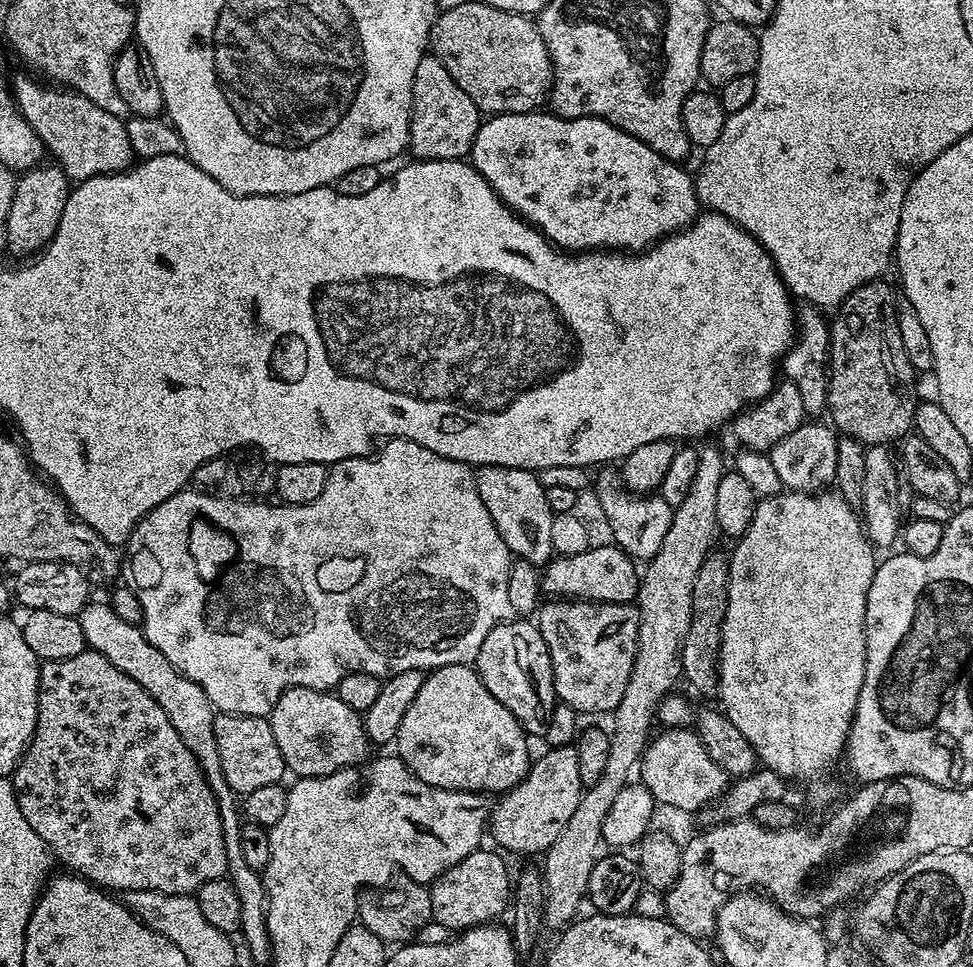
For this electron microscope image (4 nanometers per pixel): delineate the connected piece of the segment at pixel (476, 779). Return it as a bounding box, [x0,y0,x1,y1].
[394,664,530,794]

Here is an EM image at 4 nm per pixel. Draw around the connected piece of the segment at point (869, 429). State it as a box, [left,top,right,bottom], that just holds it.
[827,278,918,446]

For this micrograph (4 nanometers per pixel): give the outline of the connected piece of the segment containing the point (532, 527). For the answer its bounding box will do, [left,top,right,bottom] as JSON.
[474,466,554,566]

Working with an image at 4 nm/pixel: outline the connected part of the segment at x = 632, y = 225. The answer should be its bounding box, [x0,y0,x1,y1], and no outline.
[470,110,702,254]

